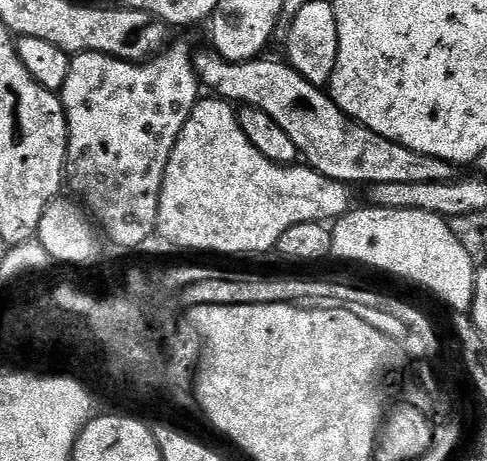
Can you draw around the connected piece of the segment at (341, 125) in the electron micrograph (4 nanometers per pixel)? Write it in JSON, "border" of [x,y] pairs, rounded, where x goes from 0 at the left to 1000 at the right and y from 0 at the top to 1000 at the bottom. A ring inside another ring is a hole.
{"border":[[[435,106],[402,113],[396,119],[396,150],[405,158],[411,187],[421,189],[423,200],[435,202],[444,213],[460,215],[480,228],[501,228],[540,236],[598,308],[606,312],[612,338],[643,369],[653,371],[663,384],[696,393],[702,401],[784,401],[784,399],[858,399],[862,395],[914,395],[920,397],[932,386],[932,356],[910,349],[901,341],[871,336],[858,328],[836,323],[762,280],[754,280],[731,262],[696,228],[688,228],[682,206],[669,202],[661,191],[639,184],[620,163],[595,145],[591,134],[567,137],[561,128],[530,124],[511,128],[505,137],[468,137],[458,124],[450,124]]]}

